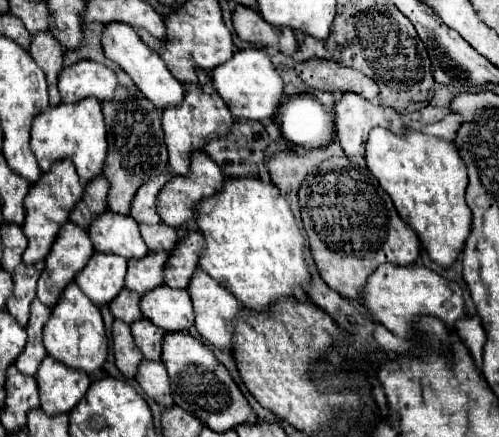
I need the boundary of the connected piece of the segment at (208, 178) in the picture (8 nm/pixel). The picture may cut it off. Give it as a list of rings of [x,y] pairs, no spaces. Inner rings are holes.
[[[196,151],[192,155],[192,173],[188,177],[174,175],[168,181],[168,185],[162,187],[162,193],[158,195],[158,215],[160,215],[162,223],[166,223],[166,225],[170,225],[174,229],[190,227],[194,223],[198,203],[202,199],[208,199],[208,197],[216,195],[224,187],[224,181],[226,181],[226,177],[218,169],[218,165],[204,151]]]

